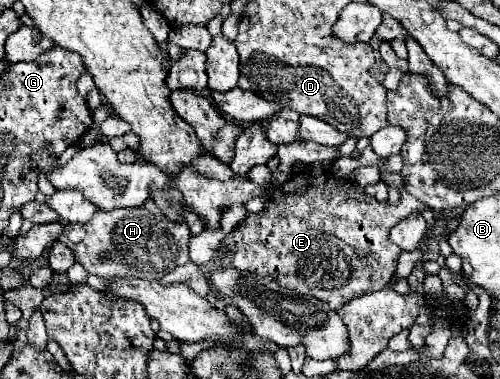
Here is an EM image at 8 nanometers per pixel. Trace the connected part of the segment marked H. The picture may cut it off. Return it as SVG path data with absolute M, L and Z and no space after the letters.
M118 208L110 212L98 210L90 224L68 224L58 240L74 252L76 262L90 274L106 280L122 276L160 280L166 272L190 260L190 238L188 224L166 220L166 216L156 216L146 208Z

